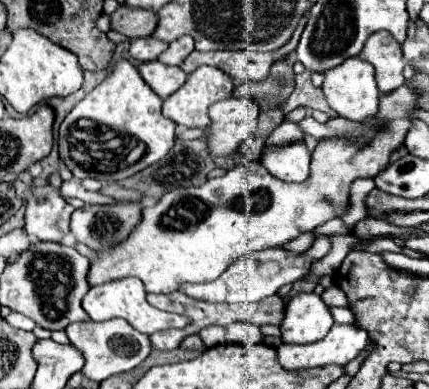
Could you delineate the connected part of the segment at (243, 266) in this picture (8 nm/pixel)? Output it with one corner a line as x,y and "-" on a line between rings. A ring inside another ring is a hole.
319,236
313,242
313,246
303,254
291,254
291,252
285,252
281,248
253,252
249,256
237,258
237,262
233,262
231,268
227,268
217,280
205,282
205,284
195,284
195,286
183,286
181,290
191,298
207,300
207,302
259,302
267,296
277,294
277,290
283,284
291,284
291,282
305,278
311,272
311,264
315,260
321,260
329,252
329,248
331,248
329,238

